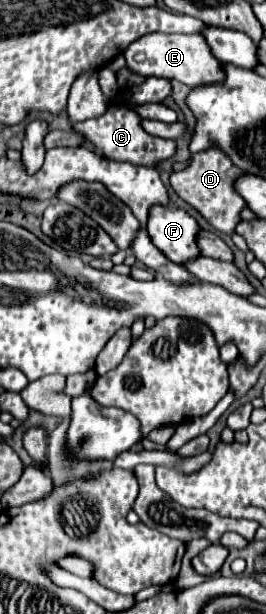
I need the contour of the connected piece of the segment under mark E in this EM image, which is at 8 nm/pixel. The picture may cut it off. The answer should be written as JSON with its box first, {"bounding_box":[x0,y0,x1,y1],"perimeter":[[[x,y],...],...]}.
{"bounding_box":[125,34,225,88],"perimeter":[[[147,34],[125,50],[125,60],[127,68],[135,74],[179,80],[191,88],[223,84],[225,80],[225,68],[219,60],[215,60],[207,40],[203,40],[203,34]]]}

